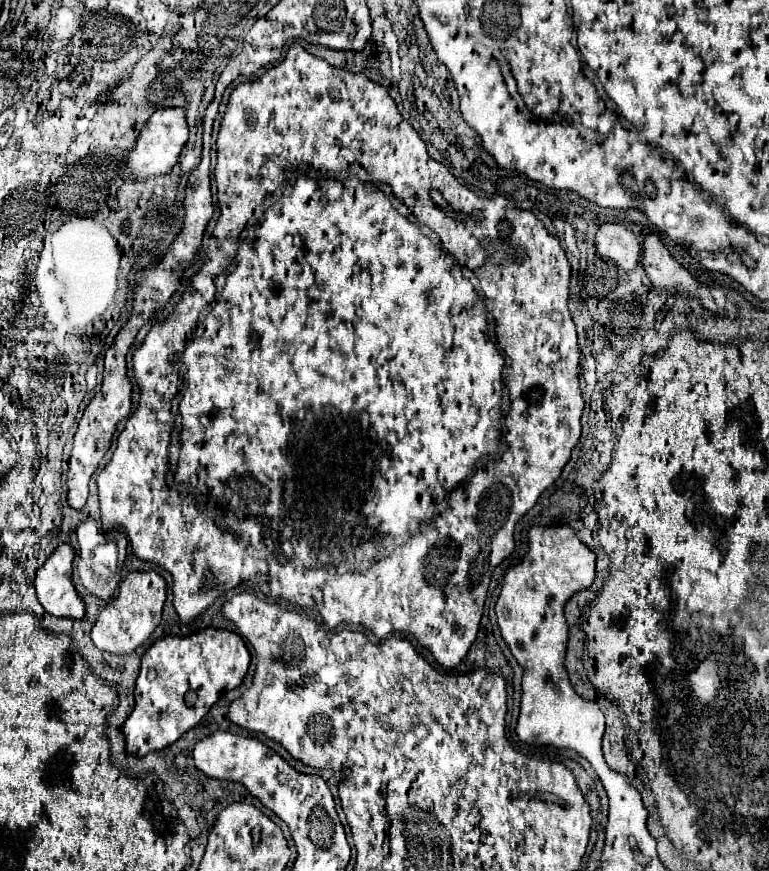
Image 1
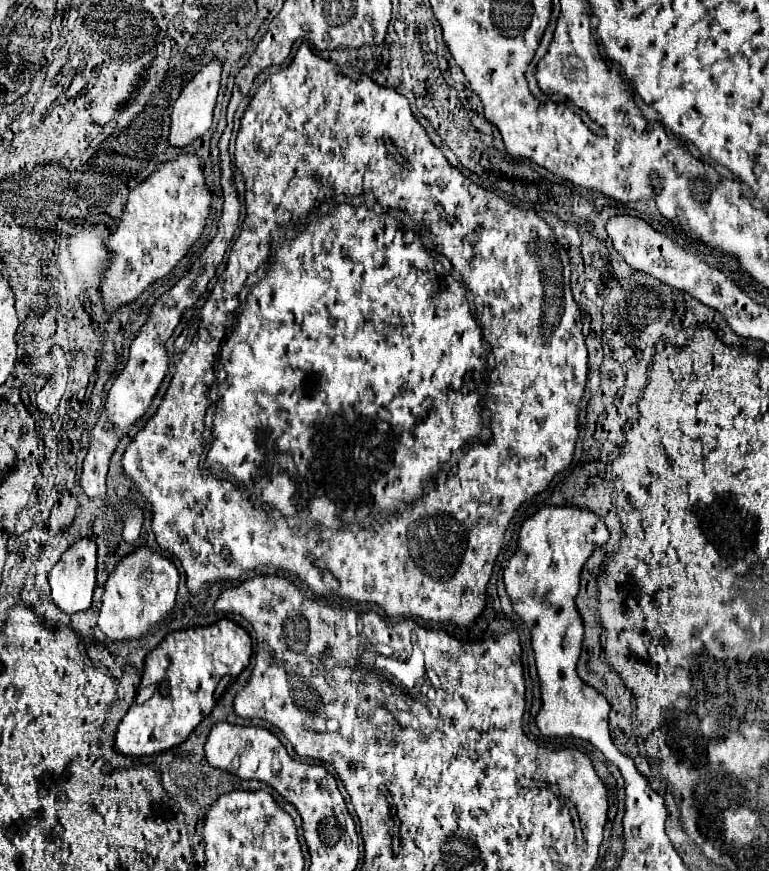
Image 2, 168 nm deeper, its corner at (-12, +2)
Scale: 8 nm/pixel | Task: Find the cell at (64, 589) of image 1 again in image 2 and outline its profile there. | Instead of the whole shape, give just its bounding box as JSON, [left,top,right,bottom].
[48,537,96,613]

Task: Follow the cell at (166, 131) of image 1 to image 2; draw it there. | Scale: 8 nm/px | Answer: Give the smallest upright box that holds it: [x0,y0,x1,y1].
[170,59,222,147]

